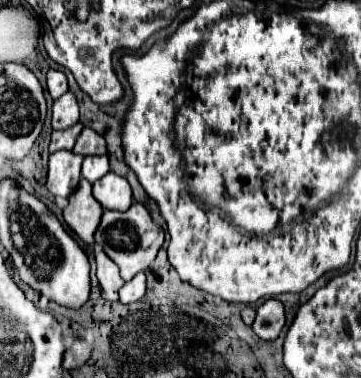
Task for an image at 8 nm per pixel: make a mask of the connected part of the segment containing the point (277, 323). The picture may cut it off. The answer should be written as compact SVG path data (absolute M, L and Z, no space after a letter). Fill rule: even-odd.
M270 299L256 309L256 321L252 329L260 339L274 341L284 329L284 325L286 325L286 315L284 315L284 305L280 301Z

